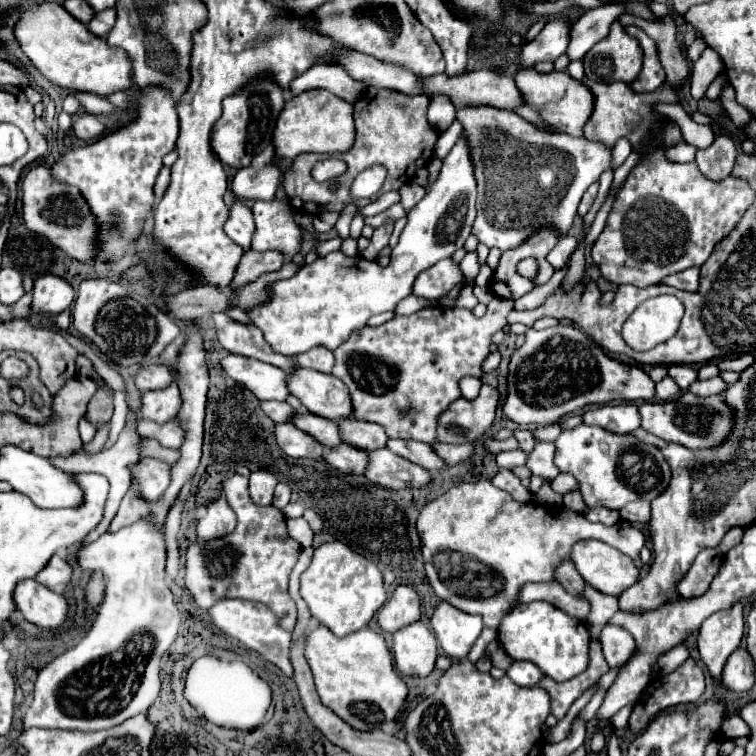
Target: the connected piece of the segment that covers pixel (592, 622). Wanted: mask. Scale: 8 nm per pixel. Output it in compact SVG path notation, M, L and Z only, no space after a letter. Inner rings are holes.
M586 584L584 588L584 596L590 599L592 603L592 613L586 619L588 631L592 635L592 639L598 639L598 633L602 629L602 625L620 609L618 607L618 599L616 597L608 597L606 593L598 593L592 589L592 585Z

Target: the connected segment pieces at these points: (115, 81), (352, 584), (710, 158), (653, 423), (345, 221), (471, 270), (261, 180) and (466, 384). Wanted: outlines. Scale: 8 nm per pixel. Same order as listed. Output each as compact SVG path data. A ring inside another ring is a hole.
M42 3L24 11L14 33L22 45L22 51L28 55L34 67L58 87L64 87L68 91L94 93L98 97L108 97L116 91L134 87L134 81L130 77L130 57L126 57L122 49L106 45L104 37L90 33L84 23L76 21L58 3Z
M342 541L322 543L314 551L312 565L302 575L300 593L308 603L312 617L326 625L336 637L344 637L366 627L374 613L386 601L386 589L382 583L380 569L366 557L354 553Z
M716 135L714 139L718 139L720 153L716 153L714 157L714 141L712 141L710 147L696 151L696 165L708 179L720 181L732 173L734 159L738 155L738 143L732 141L728 135Z
M684 391L674 401L644 401L638 405L640 427L664 441L680 443L688 449L708 449L716 447L730 435L732 429L732 409L722 401L720 395L696 397Z
M350 204L340 214L336 224L341 224L341 238L345 239L350 235L350 224L355 216L357 206Z
M468 251L468 253L466 253L466 257L462 259L460 267L462 267L462 273L468 277L468 285L474 285L474 279L476 279L478 269L480 269L478 253L476 253L476 251Z
M272 159L262 169L240 169L232 181L232 191L236 199L242 201L270 201L282 181L282 167Z
M464 377L462 381L460 381L460 389L462 389L462 395L466 397L466 399L474 399L474 397L478 397L478 391L480 391L480 379L474 379L474 377Z

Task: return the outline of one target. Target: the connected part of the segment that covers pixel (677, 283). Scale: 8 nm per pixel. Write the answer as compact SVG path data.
M690 267L690 269L682 271L682 273L666 277L662 281L662 285L672 285L672 287L684 289L684 291L696 291L698 289L698 273L700 273L698 267Z

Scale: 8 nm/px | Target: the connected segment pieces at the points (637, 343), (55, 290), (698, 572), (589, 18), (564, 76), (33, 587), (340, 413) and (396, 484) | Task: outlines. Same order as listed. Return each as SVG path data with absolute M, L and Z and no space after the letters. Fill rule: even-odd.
M672 295L648 299L624 323L622 337L636 351L650 351L678 331L682 315L684 307Z
M42 275L34 283L34 309L38 313L58 315L66 311L74 301L72 285L58 275Z
M734 527L726 533L726 537L716 549L700 551L698 557L692 561L690 569L686 571L686 577L682 577L682 580L677 583L680 596L691 599L703 595L708 590L714 575L718 573L724 555L742 541L742 535L744 535L744 529Z
M608 3L608 5L602 5L598 9L586 11L572 27L568 57L572 61L582 59L586 55L586 51L592 49L592 45L596 45L600 39L604 39L608 35L610 25L622 13L626 13L622 3Z
M522 69L522 73L514 75L514 81L522 97L526 97L526 105L516 109L518 115L522 115L526 121L542 129L552 129L572 137L582 135L582 127L588 121L594 103L594 97L590 95L590 89L586 85L572 79L566 71L538 73L534 69Z
M36 579L20 581L14 591L14 601L18 611L34 625L42 629L56 629L64 623L68 615L68 601L64 595L46 589Z
M300 367L288 375L288 387L290 393L296 395L302 405L314 415L334 421L352 417L354 409L348 387L334 375Z
M386 447L368 455L370 465L366 479L376 485L382 485L386 489L424 489L432 483L432 477L424 467L406 461L396 453L390 453Z

